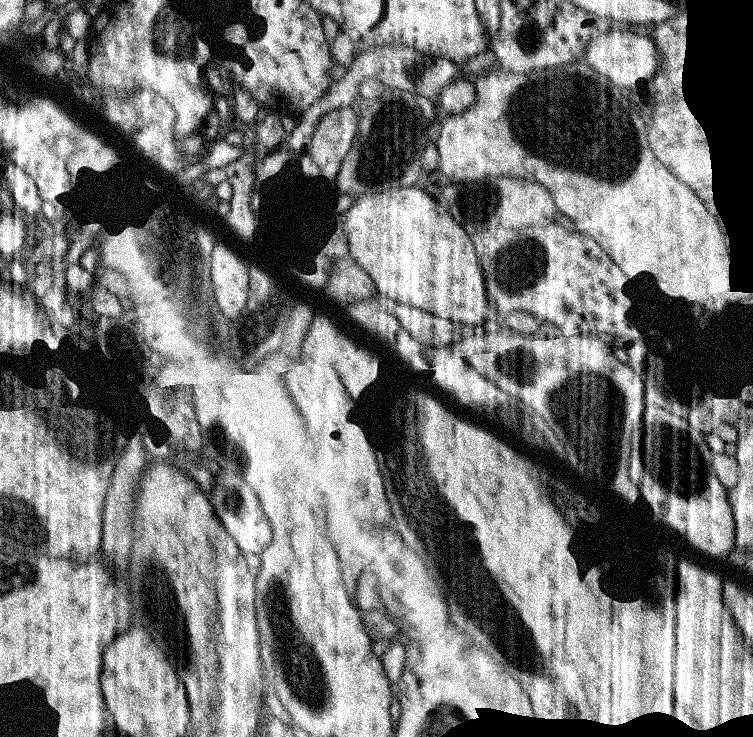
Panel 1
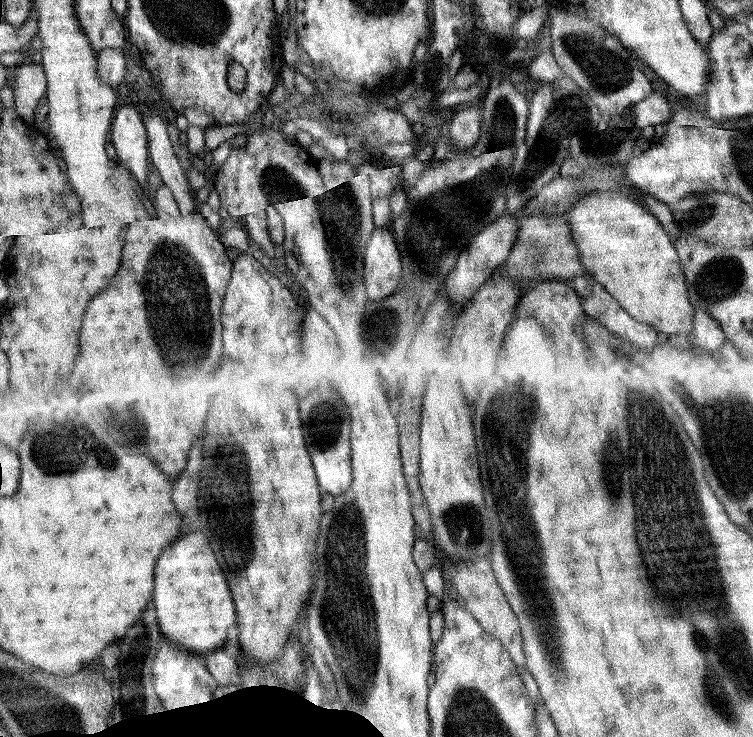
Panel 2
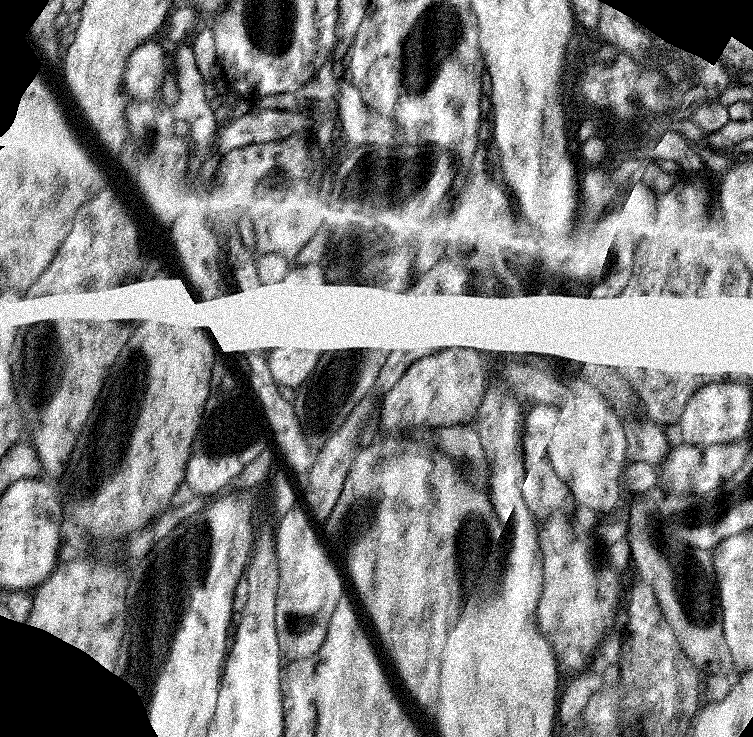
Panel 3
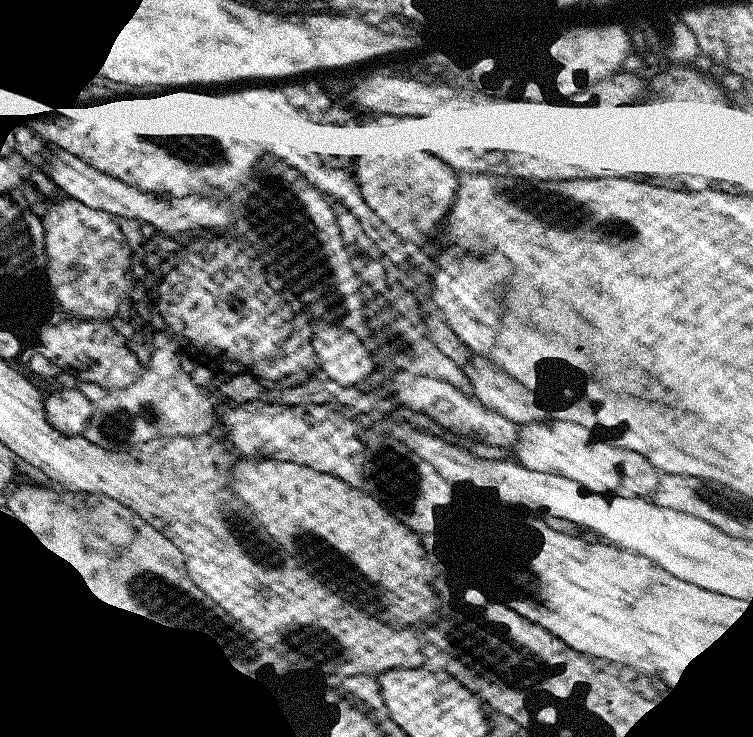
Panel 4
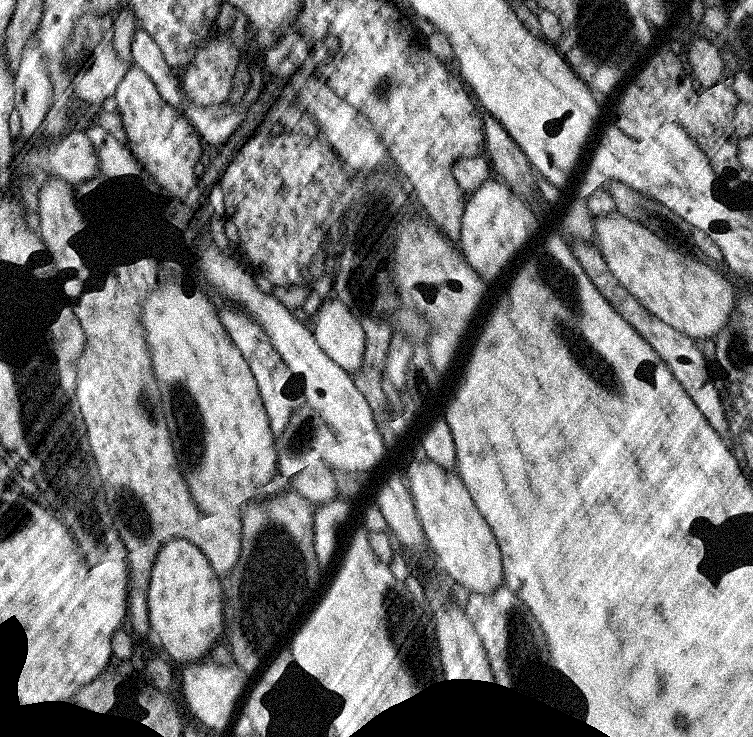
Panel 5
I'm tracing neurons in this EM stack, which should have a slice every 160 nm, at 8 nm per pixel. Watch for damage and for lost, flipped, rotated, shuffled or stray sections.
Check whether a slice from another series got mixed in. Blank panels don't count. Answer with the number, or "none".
none

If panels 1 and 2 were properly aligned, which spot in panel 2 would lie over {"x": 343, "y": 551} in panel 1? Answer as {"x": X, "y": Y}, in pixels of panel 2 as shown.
{"x": 411, "y": 516}

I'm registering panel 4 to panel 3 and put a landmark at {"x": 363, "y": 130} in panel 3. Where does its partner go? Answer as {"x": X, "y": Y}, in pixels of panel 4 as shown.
{"x": 209, "y": 200}

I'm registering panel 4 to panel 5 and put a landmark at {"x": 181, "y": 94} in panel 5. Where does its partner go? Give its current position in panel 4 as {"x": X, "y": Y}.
{"x": 79, "y": 308}

